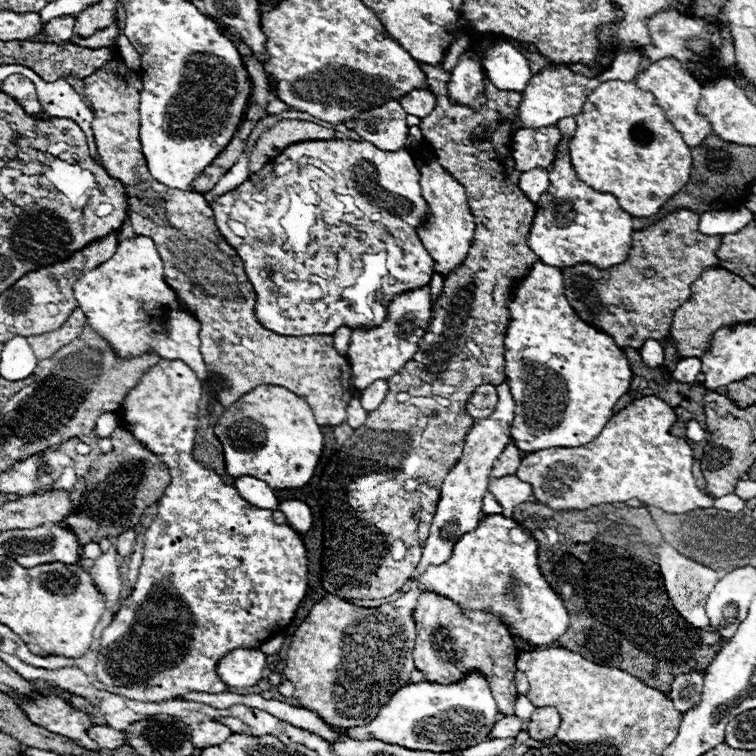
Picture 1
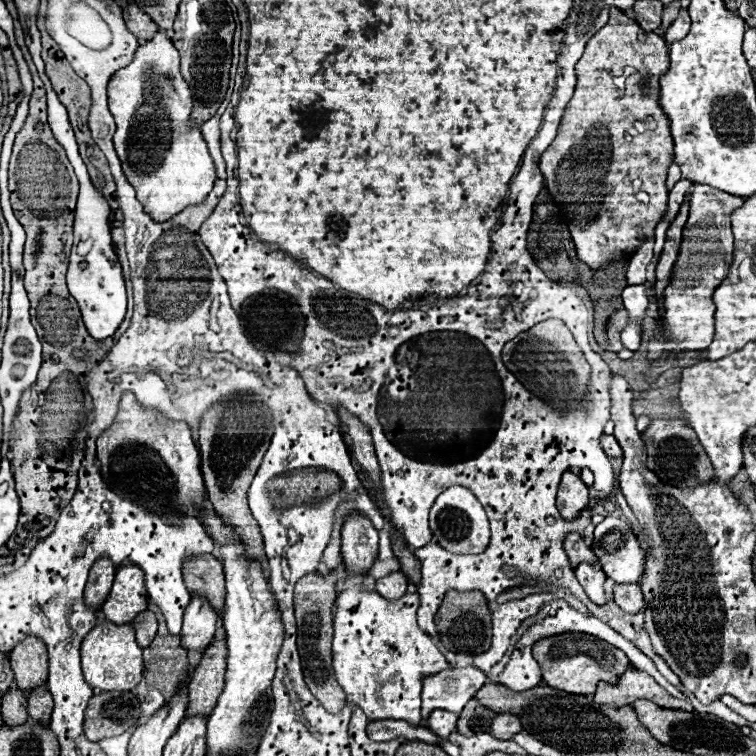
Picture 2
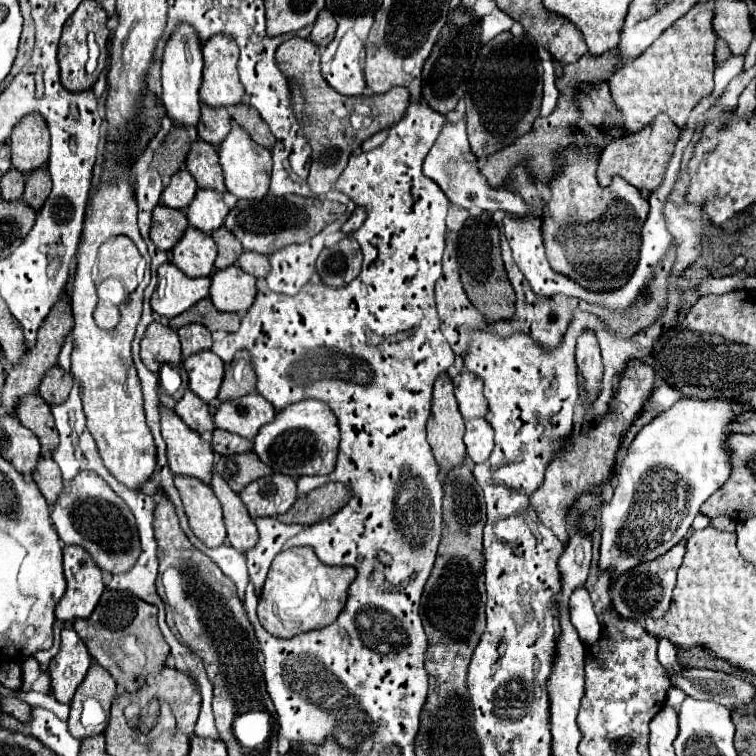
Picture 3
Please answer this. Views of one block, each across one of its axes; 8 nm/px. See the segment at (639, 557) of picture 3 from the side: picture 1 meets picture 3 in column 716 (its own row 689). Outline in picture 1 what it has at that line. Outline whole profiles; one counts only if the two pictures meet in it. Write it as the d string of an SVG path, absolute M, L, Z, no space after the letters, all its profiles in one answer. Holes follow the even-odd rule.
M472 672L450 686L436 682L402 686L366 728L376 740L404 746L408 750L456 752L484 742L486 734L490 734L490 726L494 726L498 718L500 714L486 680Z

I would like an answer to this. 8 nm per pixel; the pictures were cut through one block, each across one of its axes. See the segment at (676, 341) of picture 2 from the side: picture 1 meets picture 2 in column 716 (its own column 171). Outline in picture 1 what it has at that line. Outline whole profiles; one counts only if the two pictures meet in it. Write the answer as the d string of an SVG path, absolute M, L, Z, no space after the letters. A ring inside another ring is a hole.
M118 52L102 68L94 70L90 76L84 78L84 96L92 102L92 110L96 116L92 122L92 130L96 136L100 164L112 178L118 178L122 186L126 186L126 196L130 206L130 224L134 234L142 234L154 240L154 244L158 246L160 258L164 262L166 282L174 286L174 292L178 294L182 308L194 312L194 316L198 318L202 326L200 352L204 356L206 368L210 374L216 374L226 384L226 388L218 394L218 402L222 406L230 406L252 388L260 384L274 384L306 400L320 426L324 424L338 426L346 422L346 406L354 398L356 388L350 382L352 366L348 358L336 352L332 336L280 336L276 332L262 328L254 316L254 304L256 304L254 288L248 282L248 276L244 274L244 266L236 250L218 232L212 208L208 206L204 196L198 192L170 190L152 178L146 166L146 158L142 154L142 144L140 144L140 110L138 110L140 90L142 90L142 70L128 68Z

